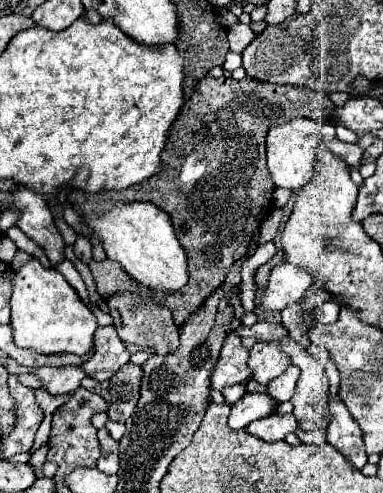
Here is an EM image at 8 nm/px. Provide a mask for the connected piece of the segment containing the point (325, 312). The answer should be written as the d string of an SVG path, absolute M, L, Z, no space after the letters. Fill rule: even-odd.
M328 300L316 308L316 320L320 324L332 324L338 320L338 312L340 312L340 304Z

